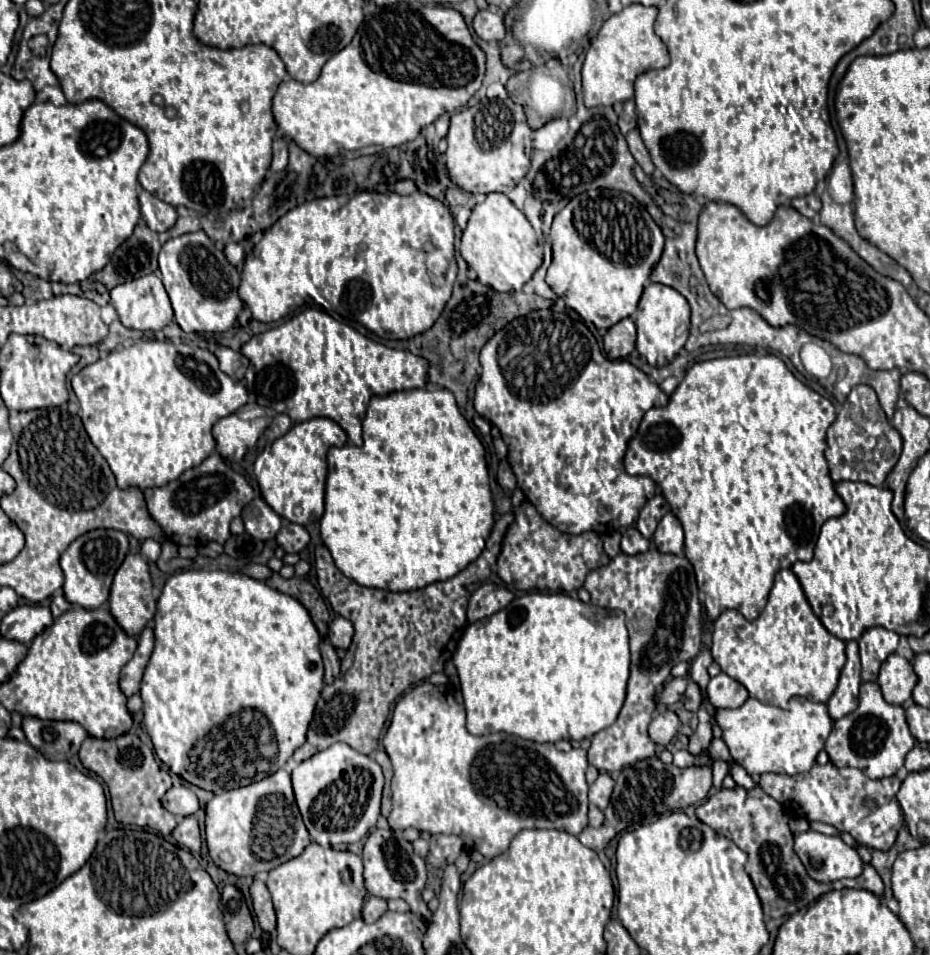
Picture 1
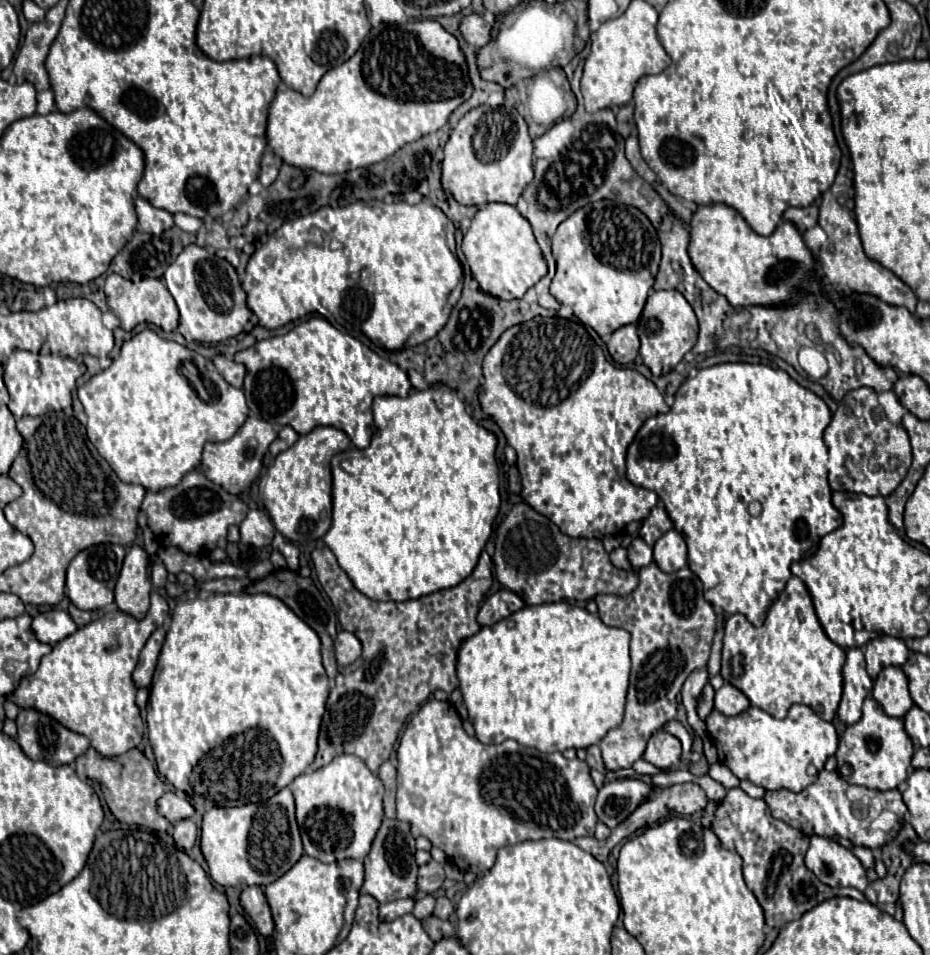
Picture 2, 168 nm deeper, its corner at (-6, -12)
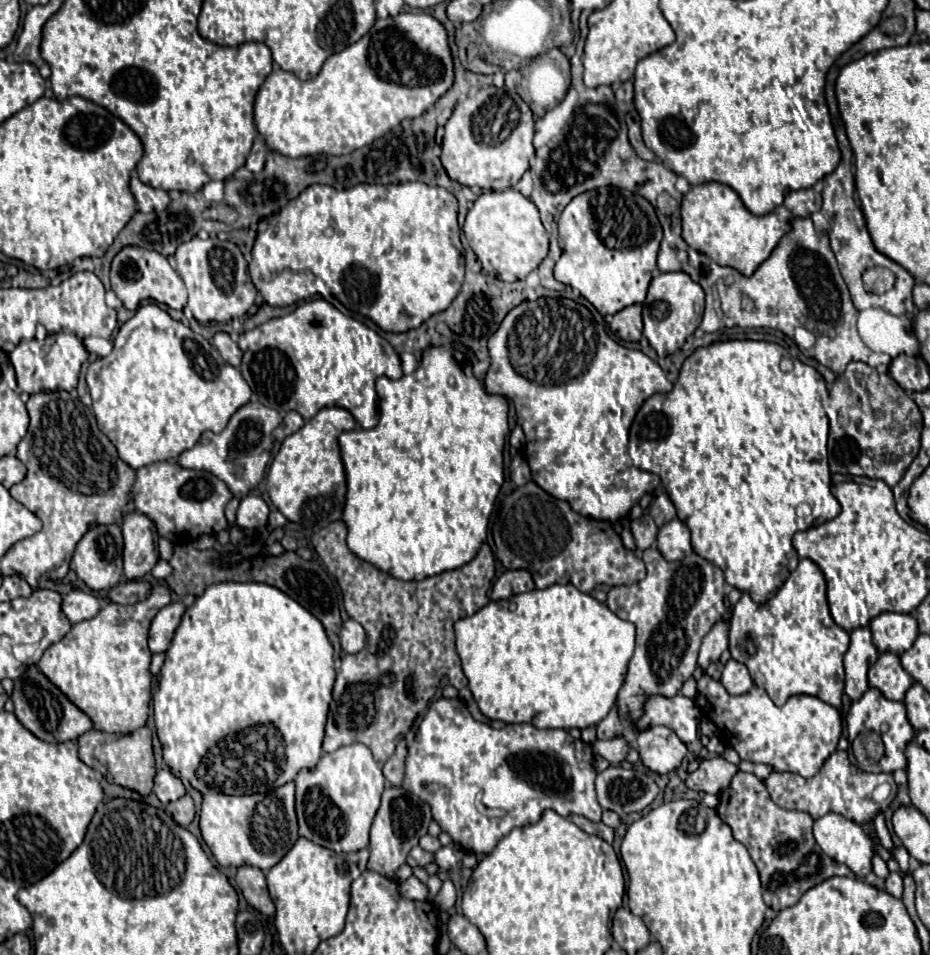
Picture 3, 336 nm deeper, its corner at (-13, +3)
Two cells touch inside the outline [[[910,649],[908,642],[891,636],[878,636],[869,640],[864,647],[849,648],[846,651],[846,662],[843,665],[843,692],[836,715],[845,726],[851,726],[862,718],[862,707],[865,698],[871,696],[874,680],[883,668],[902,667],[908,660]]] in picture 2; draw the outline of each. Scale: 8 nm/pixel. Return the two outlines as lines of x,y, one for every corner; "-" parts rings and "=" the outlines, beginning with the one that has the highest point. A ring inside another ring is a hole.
878,636
864,644
863,653
867,673
872,681
877,679
883,668
902,667
908,660
910,649
908,642
891,636
=
849,648
842,669
843,692
836,715
845,726
851,726
862,718
865,698
871,696
874,681
866,669
863,648

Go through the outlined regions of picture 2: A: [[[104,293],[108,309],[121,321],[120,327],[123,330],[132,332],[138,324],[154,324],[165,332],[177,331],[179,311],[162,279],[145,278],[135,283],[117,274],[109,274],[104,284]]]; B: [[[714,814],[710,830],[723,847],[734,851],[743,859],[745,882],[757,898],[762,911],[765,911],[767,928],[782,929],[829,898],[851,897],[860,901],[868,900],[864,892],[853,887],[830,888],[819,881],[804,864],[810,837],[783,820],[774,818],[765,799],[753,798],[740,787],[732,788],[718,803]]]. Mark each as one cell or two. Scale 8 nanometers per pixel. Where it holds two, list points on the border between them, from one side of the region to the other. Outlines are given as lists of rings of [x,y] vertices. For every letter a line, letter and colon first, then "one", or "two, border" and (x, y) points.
A: one
B: one

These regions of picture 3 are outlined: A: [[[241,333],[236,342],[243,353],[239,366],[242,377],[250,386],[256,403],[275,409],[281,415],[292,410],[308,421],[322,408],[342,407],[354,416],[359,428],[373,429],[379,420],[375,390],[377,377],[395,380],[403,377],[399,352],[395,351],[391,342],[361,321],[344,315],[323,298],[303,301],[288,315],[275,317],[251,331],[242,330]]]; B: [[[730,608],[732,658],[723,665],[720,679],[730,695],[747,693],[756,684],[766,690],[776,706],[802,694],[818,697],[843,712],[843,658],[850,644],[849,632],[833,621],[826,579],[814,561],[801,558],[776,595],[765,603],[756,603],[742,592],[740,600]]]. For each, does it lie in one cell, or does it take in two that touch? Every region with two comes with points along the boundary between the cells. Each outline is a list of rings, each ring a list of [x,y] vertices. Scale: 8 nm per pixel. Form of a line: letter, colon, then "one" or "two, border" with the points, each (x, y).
A: one
B: two, border (731, 658), (738, 660), (746, 667), (754, 683)

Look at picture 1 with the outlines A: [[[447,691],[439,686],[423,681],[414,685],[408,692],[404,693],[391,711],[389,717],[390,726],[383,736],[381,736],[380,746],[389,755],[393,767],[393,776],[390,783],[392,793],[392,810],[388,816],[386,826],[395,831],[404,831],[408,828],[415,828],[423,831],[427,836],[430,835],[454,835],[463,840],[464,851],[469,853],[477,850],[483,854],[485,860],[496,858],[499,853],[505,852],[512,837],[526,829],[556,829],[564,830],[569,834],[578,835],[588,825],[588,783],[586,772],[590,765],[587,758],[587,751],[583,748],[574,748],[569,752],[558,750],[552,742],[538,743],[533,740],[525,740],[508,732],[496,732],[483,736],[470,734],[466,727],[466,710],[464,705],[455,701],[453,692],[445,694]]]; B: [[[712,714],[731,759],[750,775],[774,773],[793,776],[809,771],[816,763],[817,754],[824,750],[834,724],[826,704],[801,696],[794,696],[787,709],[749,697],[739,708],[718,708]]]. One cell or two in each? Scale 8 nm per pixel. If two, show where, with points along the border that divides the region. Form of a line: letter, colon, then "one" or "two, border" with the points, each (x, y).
A: one
B: one

